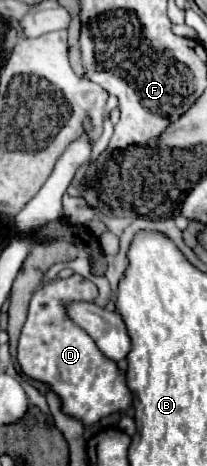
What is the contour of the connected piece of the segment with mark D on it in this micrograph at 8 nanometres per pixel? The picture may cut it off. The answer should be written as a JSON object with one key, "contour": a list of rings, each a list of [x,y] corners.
{"contour":[[[82,275],[52,279],[36,289],[30,301],[28,319],[22,327],[16,359],[26,377],[46,383],[60,397],[60,411],[82,425],[94,425],[102,417],[126,411],[132,405],[132,393],[118,365],[102,355],[92,337],[70,321],[66,303],[94,301],[98,287]]]}

